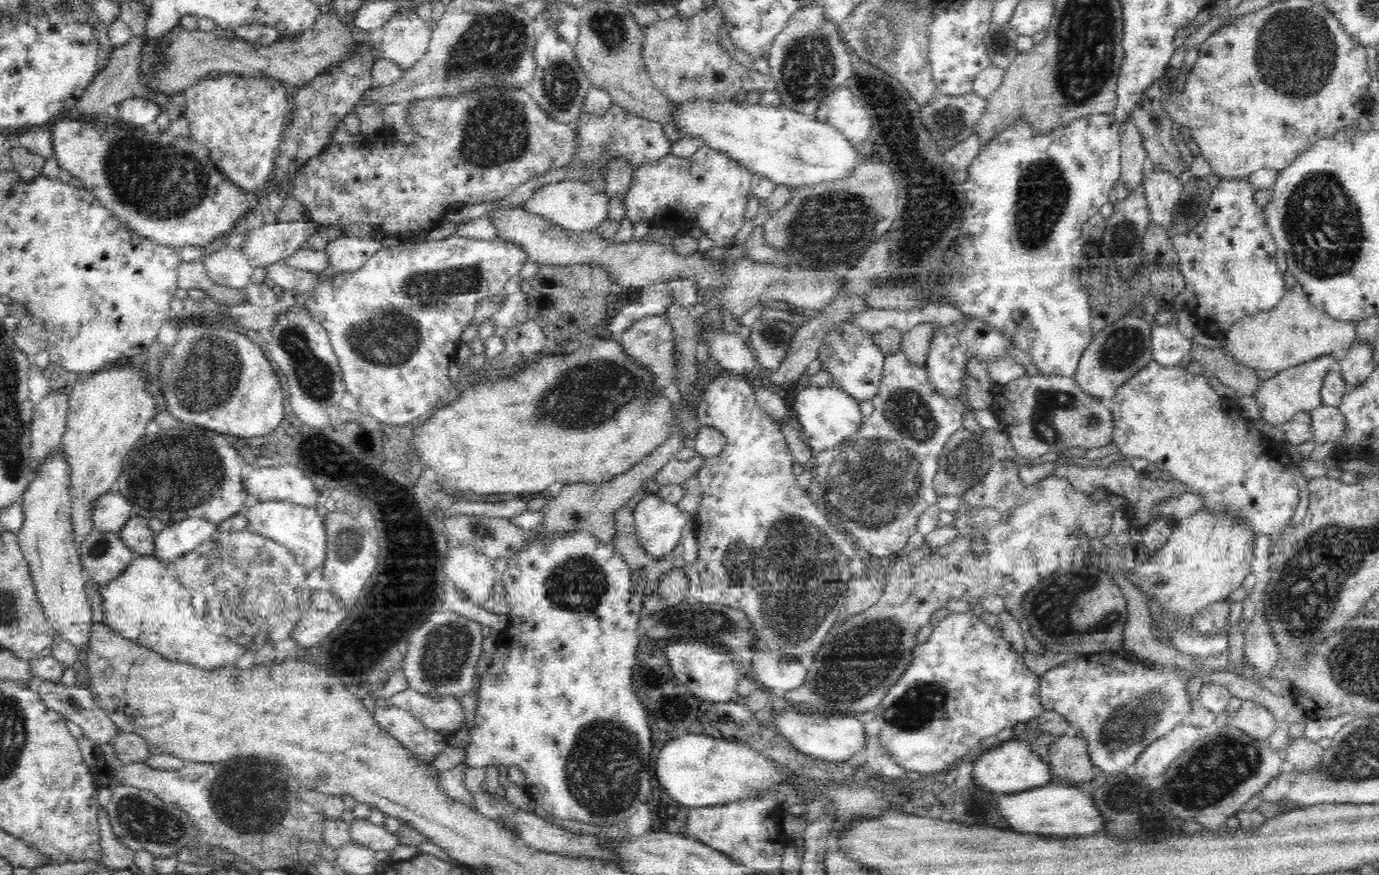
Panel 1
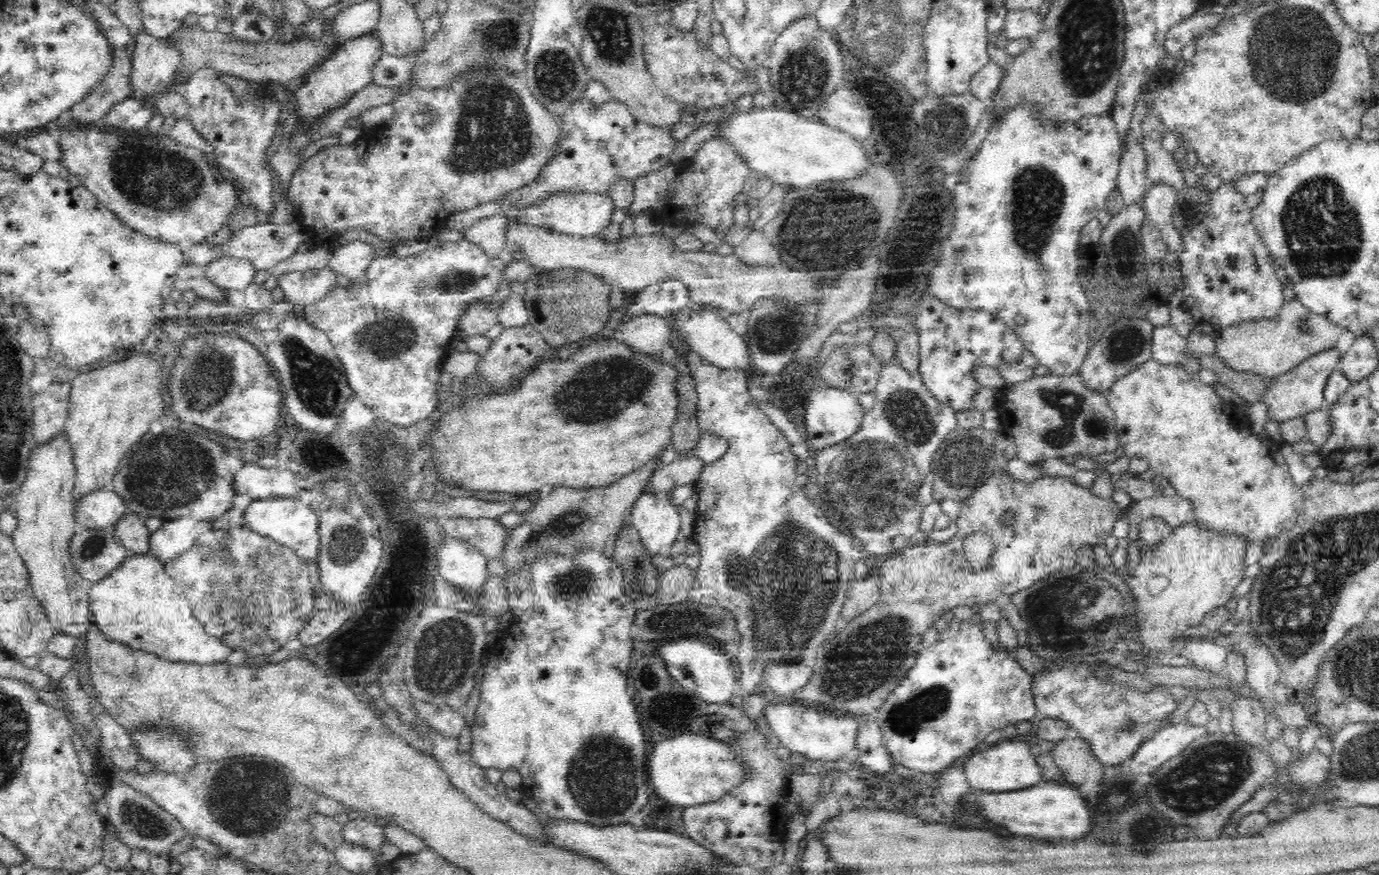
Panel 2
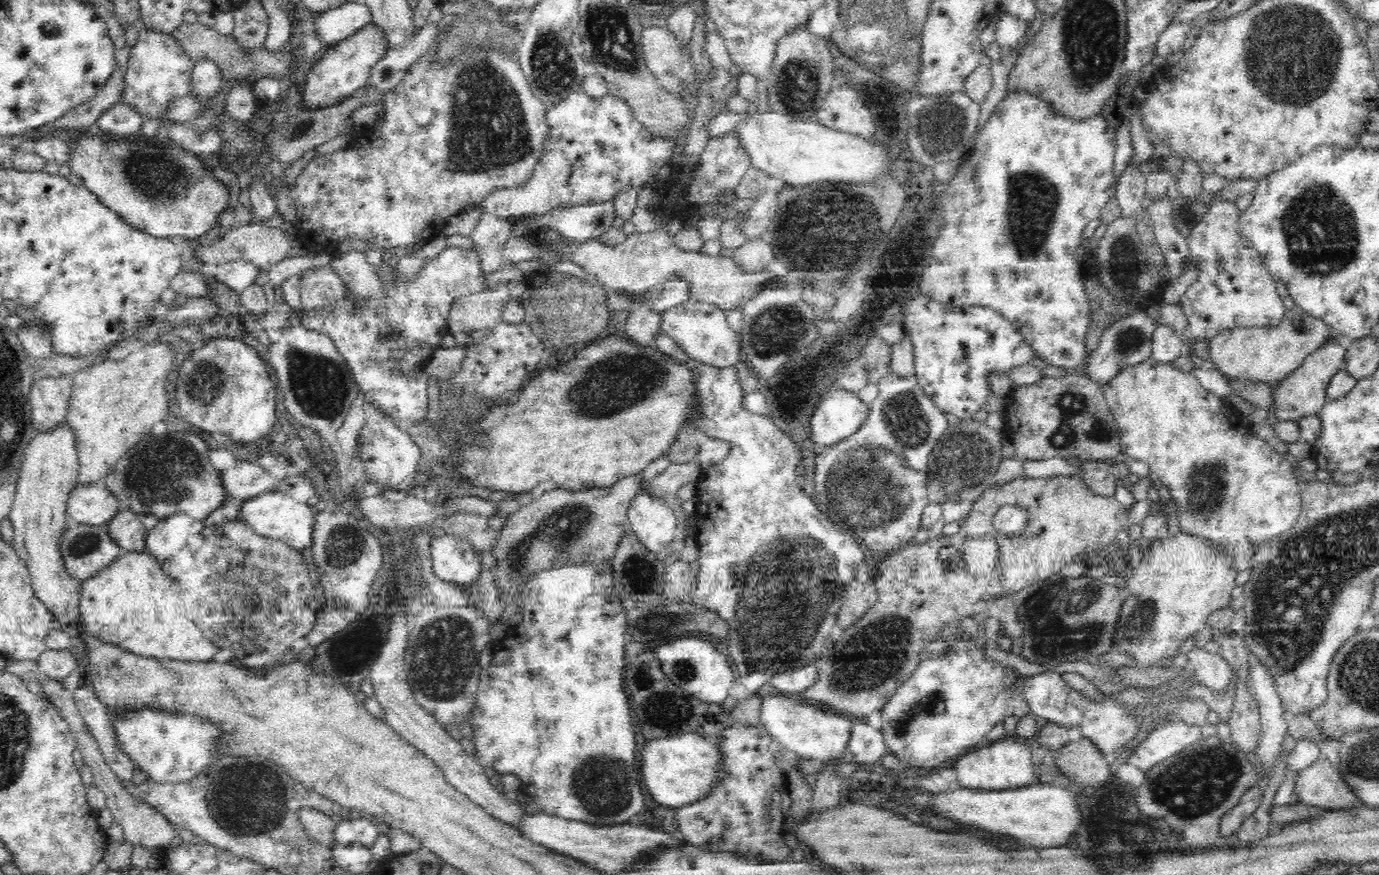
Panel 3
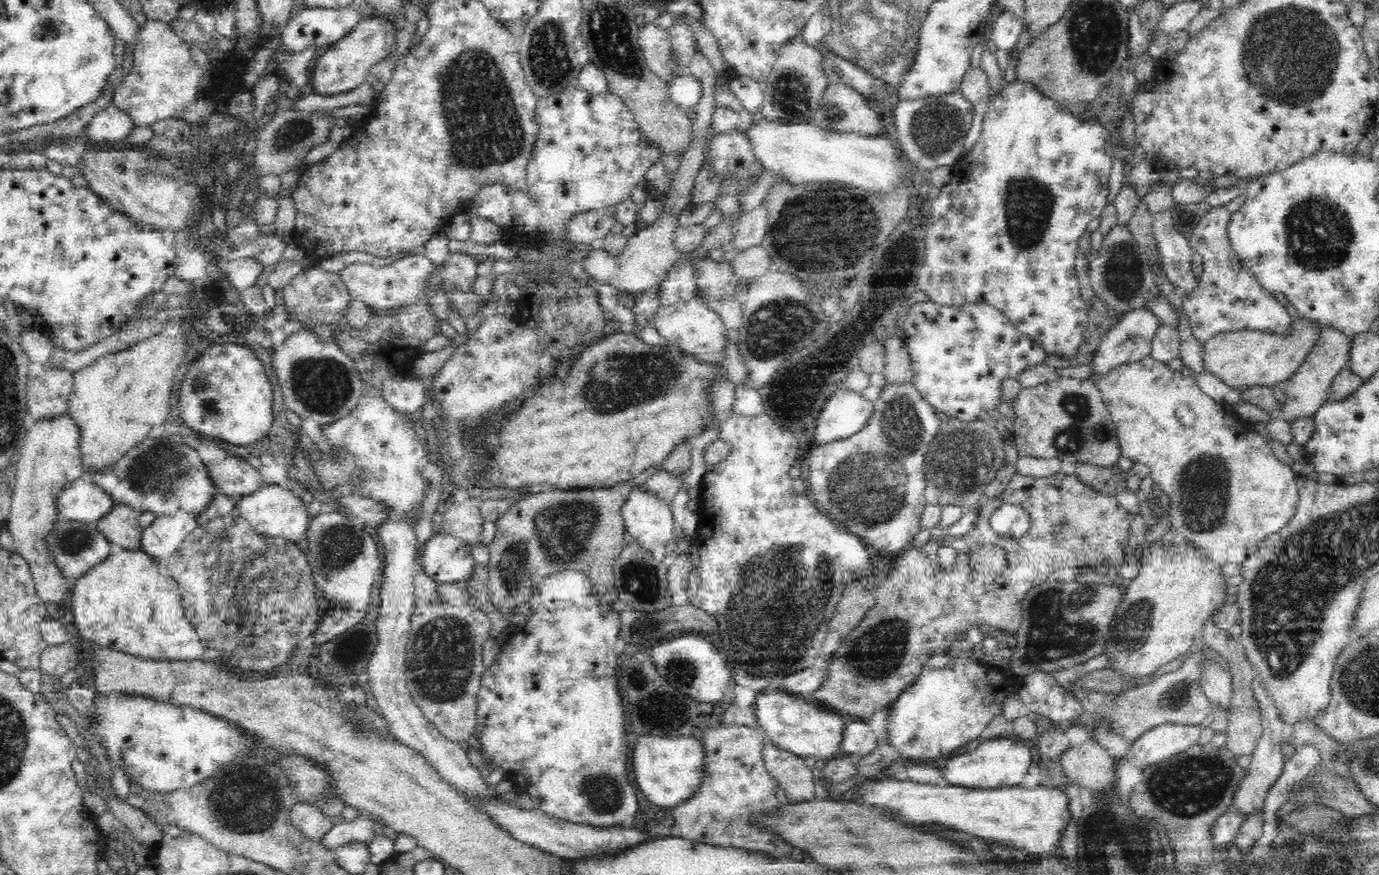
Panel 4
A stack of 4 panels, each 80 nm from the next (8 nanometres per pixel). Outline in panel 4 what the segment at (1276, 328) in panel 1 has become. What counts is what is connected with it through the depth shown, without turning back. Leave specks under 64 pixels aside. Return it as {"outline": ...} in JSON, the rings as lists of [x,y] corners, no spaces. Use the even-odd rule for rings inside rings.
{"outline":[[[1300,315],[1290,322],[1286,333],[1253,329],[1220,332],[1202,344],[1206,370],[1234,390],[1242,390],[1252,385],[1268,385],[1276,389],[1278,382],[1288,380],[1306,361],[1308,354],[1320,340],[1323,328],[1319,321]]]}

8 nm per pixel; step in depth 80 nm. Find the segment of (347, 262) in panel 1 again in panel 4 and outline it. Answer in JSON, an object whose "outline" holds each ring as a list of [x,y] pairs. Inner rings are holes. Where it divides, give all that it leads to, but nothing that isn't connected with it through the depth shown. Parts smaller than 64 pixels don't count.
{"outline":[[[415,251],[411,258],[405,258],[391,265],[380,267],[377,263],[352,262],[340,270],[339,275],[348,288],[352,300],[364,302],[372,312],[380,316],[390,316],[414,298],[424,294],[425,280],[433,267],[433,262]]]}

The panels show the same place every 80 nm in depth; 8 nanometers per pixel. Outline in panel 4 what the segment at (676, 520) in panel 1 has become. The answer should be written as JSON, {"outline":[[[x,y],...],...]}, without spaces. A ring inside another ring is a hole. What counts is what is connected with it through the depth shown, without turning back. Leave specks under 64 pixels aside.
{"outline":[[[636,486],[623,508],[629,534],[646,550],[660,554],[673,538],[675,520],[669,503]]]}

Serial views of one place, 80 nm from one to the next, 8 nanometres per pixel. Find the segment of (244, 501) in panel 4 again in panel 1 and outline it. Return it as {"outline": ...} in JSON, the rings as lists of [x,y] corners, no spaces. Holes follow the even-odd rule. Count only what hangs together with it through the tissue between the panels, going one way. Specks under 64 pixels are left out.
{"outline":[[[268,500],[248,507],[244,514],[248,519],[248,530],[285,546],[288,552],[293,554],[297,566],[303,568],[306,577],[310,576],[314,570],[320,570],[320,573],[323,573],[328,547],[326,547],[327,534],[326,526],[324,526],[324,513],[321,509]]]}

